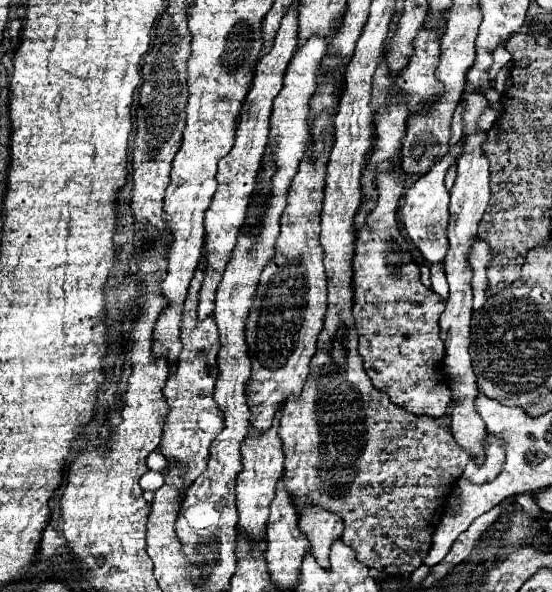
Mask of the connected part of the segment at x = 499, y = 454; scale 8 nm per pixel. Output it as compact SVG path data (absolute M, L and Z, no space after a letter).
M486 435L486 461L476 467L474 463L468 463L464 469L462 477L468 481L474 481L474 484L482 484L484 481L492 481L500 471L504 463L504 445L500 439Z

